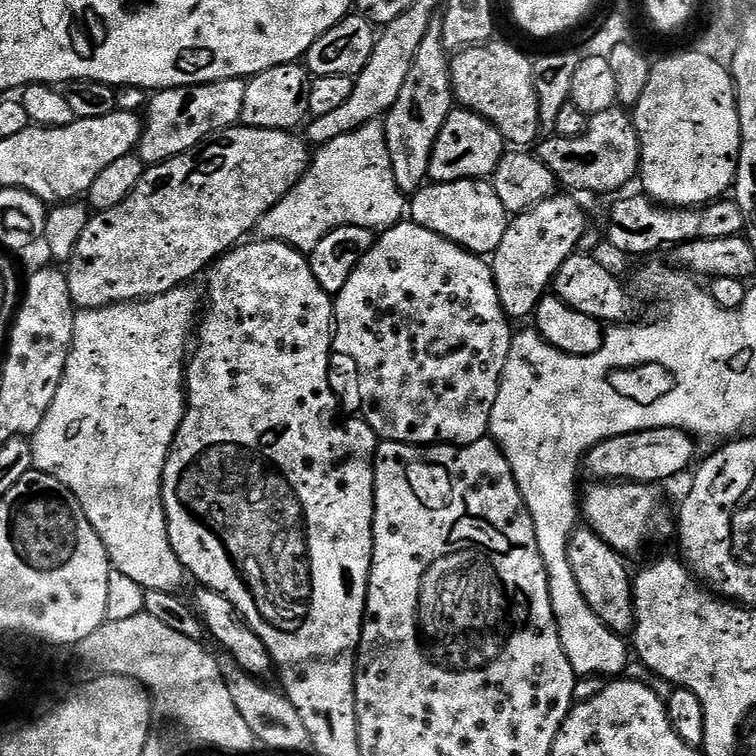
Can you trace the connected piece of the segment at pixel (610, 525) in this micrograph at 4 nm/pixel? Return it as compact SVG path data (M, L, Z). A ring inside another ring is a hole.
M592 482L582 492L582 516L587 527L593 528L613 548L615 552L631 558L635 552L644 548L647 540L660 536L674 520L668 517L668 508L660 497L660 488L654 484L635 484L633 482Z

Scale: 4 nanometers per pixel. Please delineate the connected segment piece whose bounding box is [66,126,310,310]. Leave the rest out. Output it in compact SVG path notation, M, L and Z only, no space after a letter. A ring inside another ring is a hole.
M237 126L215 132L213 136L207 136L198 146L194 146L166 162L145 167L142 178L134 191L122 202L118 202L118 206L105 212L96 212L89 219L86 230L82 230L82 234L78 238L78 246L74 246L72 259L66 264L73 305L77 309L83 310L85 308L104 308L107 304L127 304L137 300L151 300L154 296L164 296L167 292L172 292L175 288L192 282L188 280L194 279L200 271L201 275L205 269L215 264L224 253L231 252L247 237L244 236L247 232L255 233L257 231L261 218L304 177L305 172L308 171L309 163L310 144L303 135L292 130L266 130L265 128Z

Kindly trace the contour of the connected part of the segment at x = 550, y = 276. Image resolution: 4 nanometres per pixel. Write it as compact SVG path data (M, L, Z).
M557 194L538 202L525 212L517 212L508 221L506 234L498 242L498 250L490 257L492 277L504 313L513 321L531 317L540 299L553 287L558 270L566 258L577 255L578 246L585 243L588 220L575 195Z

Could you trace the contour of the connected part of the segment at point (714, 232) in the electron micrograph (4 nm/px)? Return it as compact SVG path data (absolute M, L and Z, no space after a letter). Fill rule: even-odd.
M643 194L628 196L608 216L608 244L628 256L648 256L663 244L675 246L687 240L709 240L739 236L744 232L744 215L735 199L721 198L702 208L666 208Z

